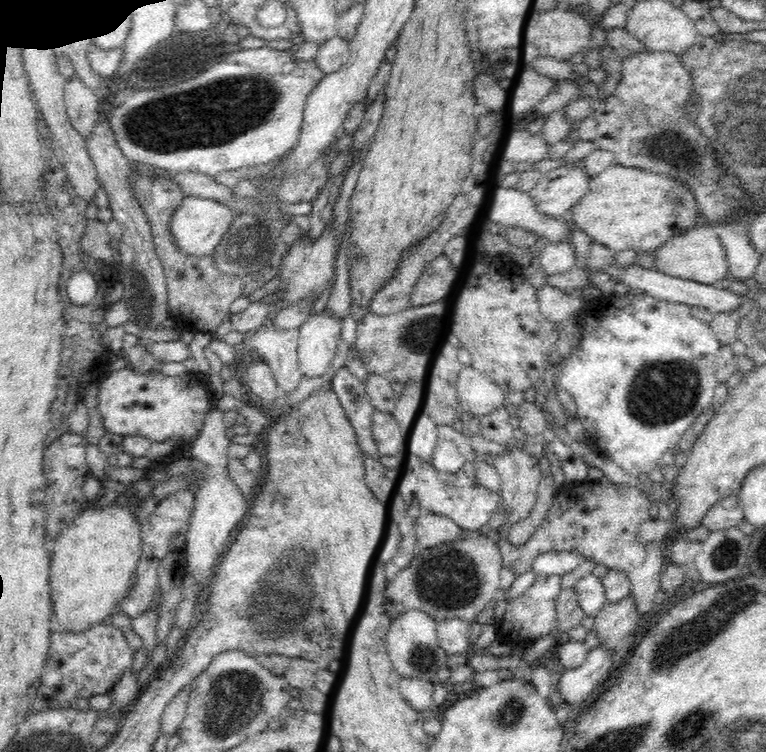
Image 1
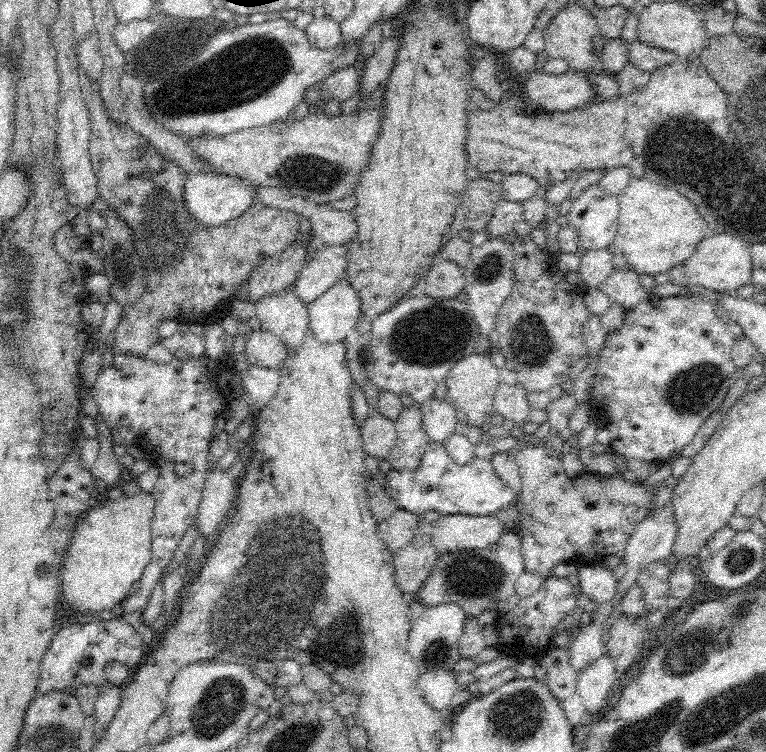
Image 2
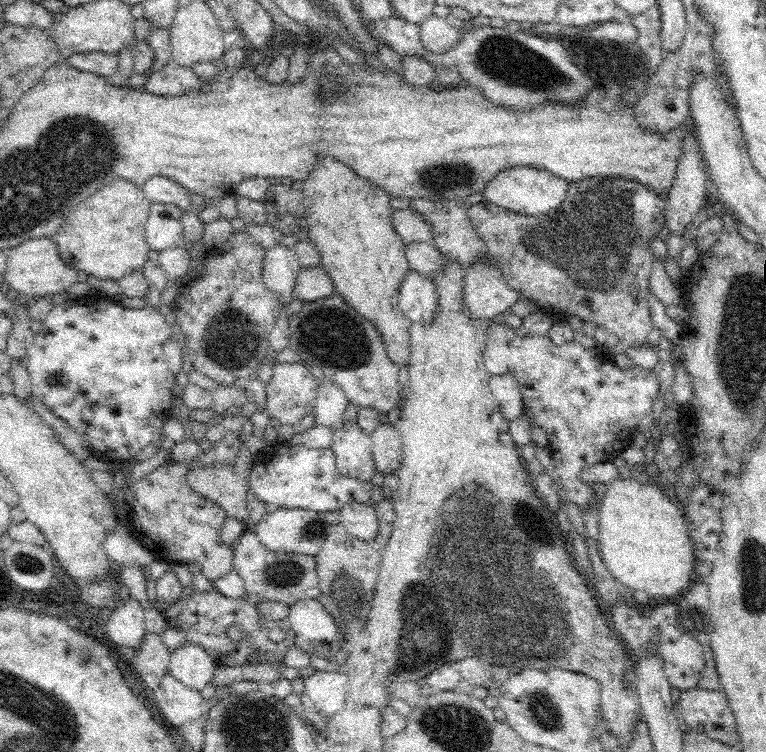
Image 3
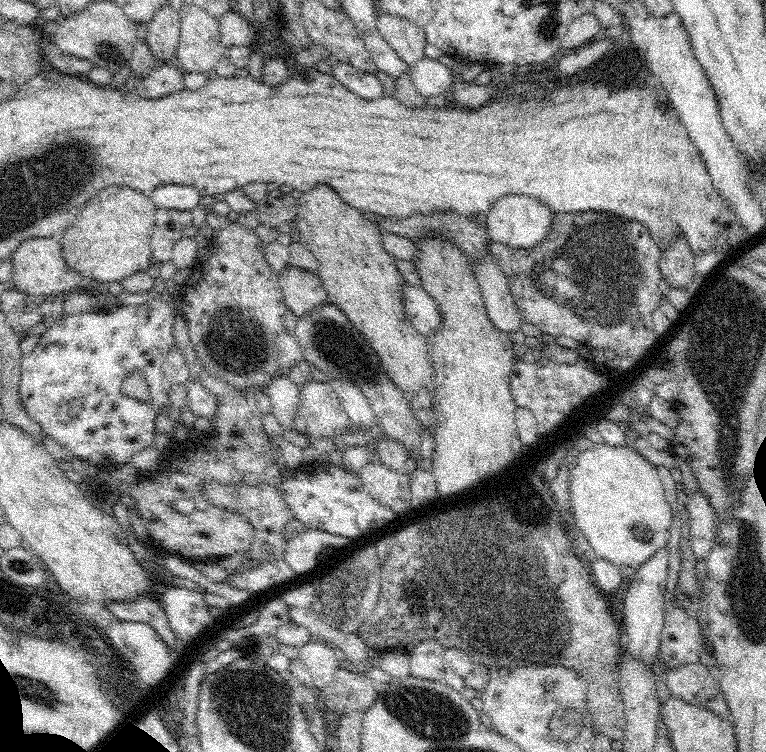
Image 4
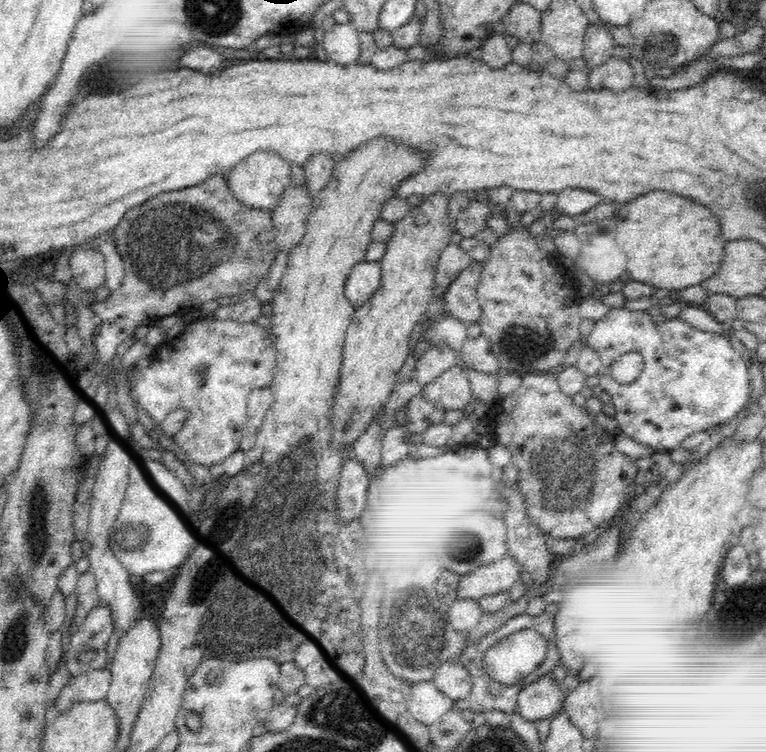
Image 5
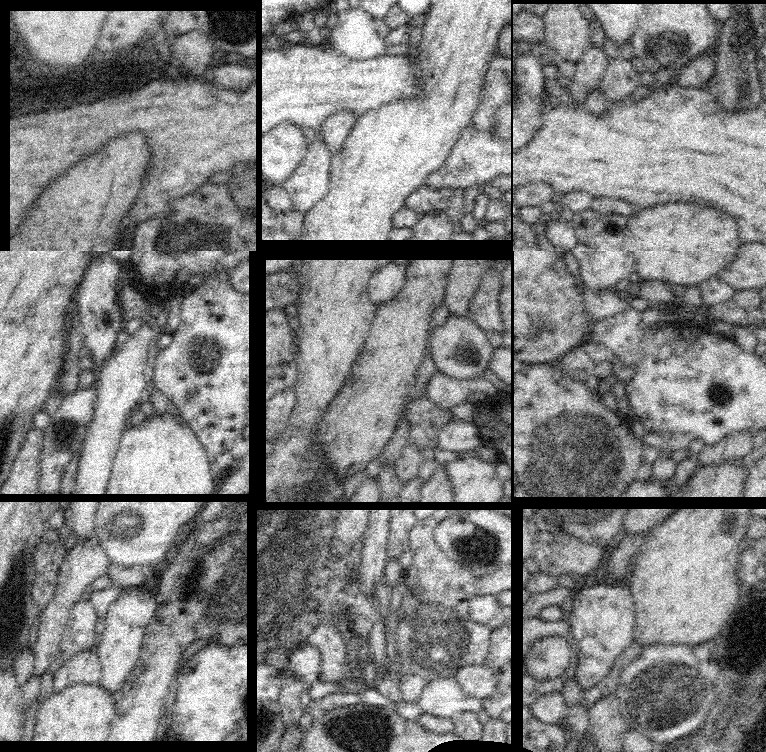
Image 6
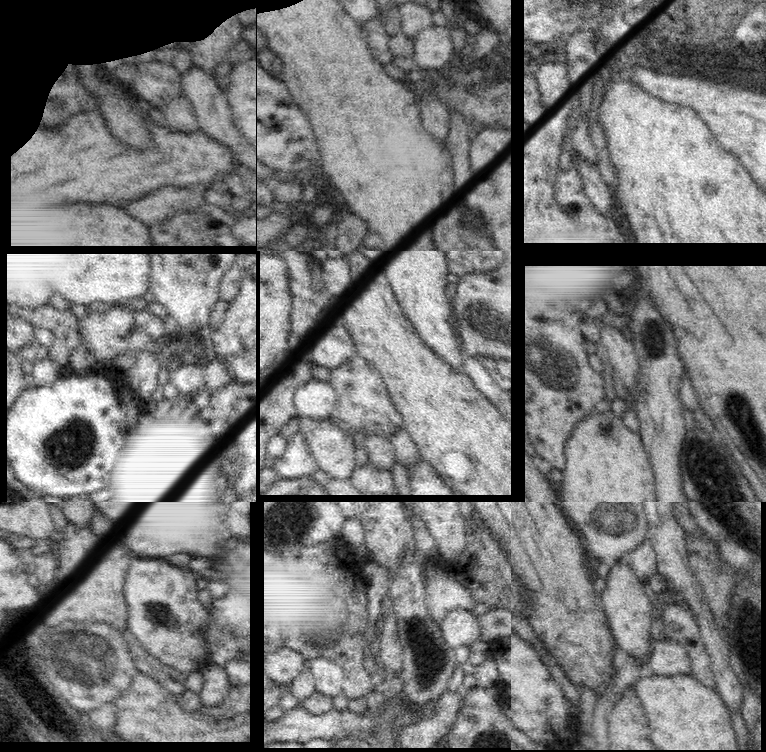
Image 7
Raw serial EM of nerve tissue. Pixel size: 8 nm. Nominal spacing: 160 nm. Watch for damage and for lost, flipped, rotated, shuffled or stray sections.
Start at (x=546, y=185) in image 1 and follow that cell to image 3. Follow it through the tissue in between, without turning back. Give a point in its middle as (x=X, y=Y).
(x=164, y=224)

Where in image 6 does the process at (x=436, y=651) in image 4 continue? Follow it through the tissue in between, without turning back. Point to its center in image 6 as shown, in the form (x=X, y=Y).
(x=334, y=668)

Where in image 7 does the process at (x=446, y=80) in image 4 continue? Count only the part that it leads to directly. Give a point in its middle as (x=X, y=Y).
(x=432, y=49)

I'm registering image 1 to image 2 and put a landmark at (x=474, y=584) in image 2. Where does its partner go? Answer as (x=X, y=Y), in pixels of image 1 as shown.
(x=458, y=588)

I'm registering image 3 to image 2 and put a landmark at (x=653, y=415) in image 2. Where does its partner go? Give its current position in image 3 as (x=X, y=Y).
(x=112, y=415)

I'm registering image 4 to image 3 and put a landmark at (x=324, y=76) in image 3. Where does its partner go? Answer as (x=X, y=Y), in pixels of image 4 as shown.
(x=323, y=96)

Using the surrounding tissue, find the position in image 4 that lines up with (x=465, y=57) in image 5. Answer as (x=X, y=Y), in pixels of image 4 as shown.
(x=297, y=74)

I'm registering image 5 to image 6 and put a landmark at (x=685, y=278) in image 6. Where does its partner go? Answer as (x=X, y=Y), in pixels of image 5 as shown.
(x=680, y=285)

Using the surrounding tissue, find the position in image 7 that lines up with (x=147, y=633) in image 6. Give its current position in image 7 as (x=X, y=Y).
(x=609, y=632)

